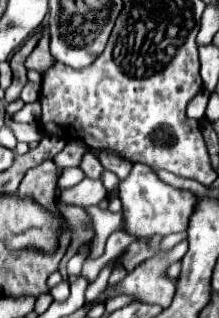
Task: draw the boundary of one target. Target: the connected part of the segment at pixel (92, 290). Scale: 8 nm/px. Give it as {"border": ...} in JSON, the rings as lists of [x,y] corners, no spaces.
{"border":[[[107,263],[100,271],[98,277],[87,288],[85,296],[86,302],[91,302],[96,299],[107,287],[108,279],[113,271],[114,263]]]}

